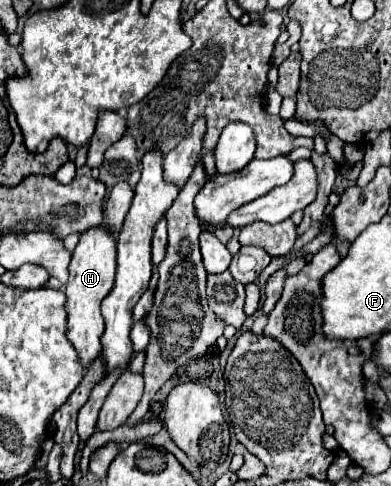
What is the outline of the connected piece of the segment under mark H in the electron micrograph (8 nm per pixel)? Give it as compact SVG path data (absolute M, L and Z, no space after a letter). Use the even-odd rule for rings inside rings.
M103 223L81 233L79 243L73 251L73 259L69 265L69 281L67 281L67 337L73 343L75 351L83 365L97 359L101 353L99 337L103 335L103 317L101 317L101 301L111 291L115 279L115 259L117 259L117 233L113 233Z

